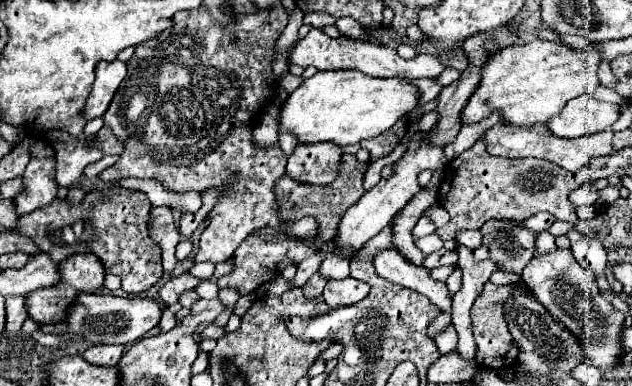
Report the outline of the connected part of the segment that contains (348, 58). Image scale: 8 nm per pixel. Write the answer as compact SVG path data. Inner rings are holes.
M311 29L291 51L289 61L301 67L315 67L319 71L325 69L357 69L363 71L371 77L401 77L401 79L417 79L417 77L427 77L427 79L437 79L445 69L447 63L441 61L439 55L419 55L415 59L401 59L395 49L383 45L373 45L369 41L355 41L349 37L339 37L331 39L327 37L321 29Z

